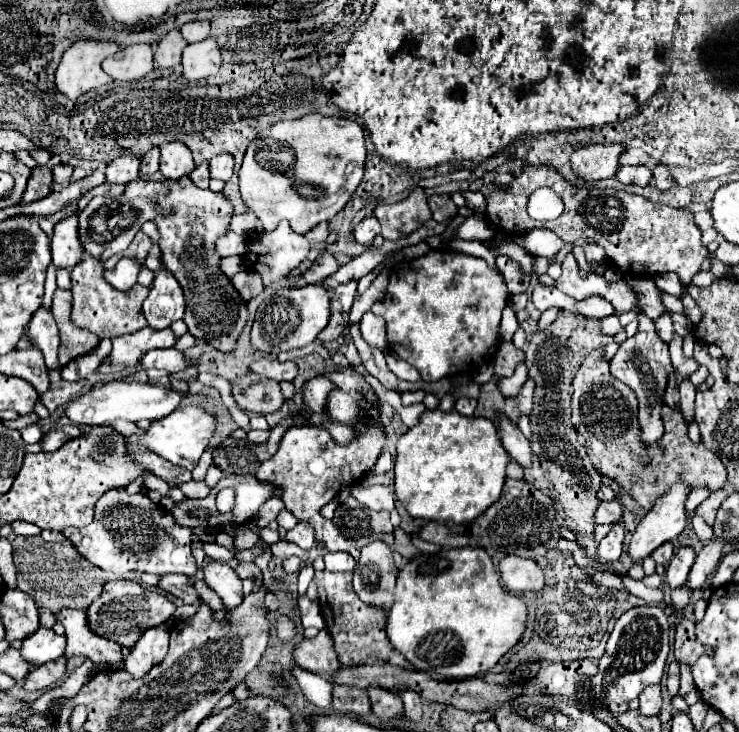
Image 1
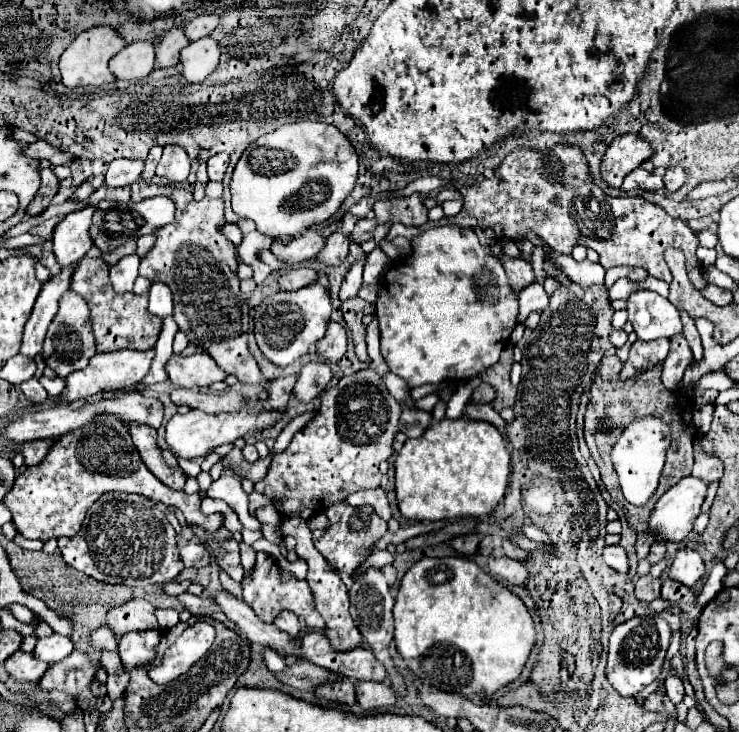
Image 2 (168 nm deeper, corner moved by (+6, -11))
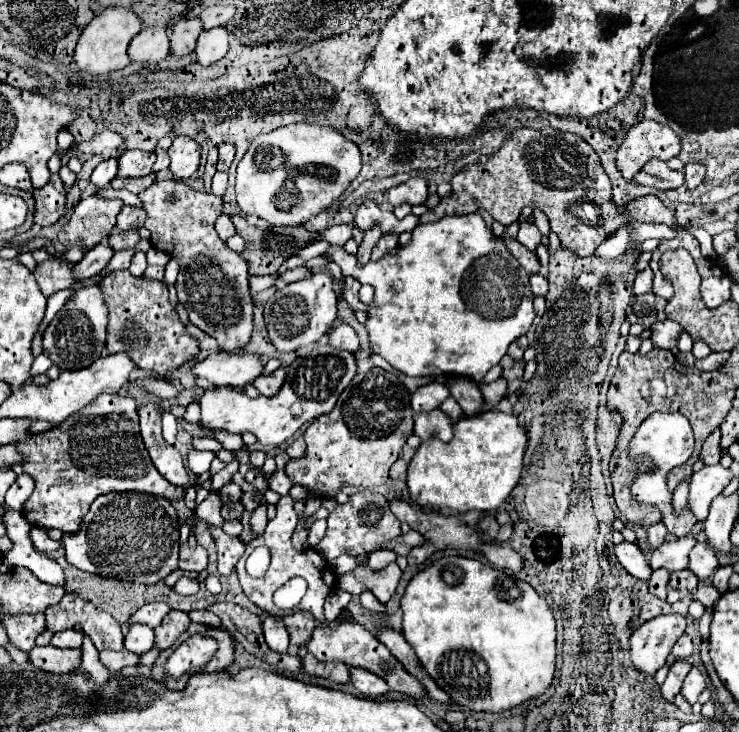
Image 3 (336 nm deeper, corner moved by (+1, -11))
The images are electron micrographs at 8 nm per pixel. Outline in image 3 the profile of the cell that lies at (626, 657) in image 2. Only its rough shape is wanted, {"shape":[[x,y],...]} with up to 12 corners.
{"shape":[[655,616],[629,636],[631,664],[643,676],[667,664],[685,616]]}

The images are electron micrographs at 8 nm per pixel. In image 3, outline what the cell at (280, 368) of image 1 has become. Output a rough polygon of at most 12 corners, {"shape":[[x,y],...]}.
{"shape":[[179,180],[139,198],[179,262],[189,322],[227,354],[253,330],[247,262],[215,232],[223,200]]}

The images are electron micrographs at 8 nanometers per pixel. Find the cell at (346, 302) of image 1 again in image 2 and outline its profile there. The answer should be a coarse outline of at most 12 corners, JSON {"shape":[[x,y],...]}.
{"shape":[[366,256],[350,266],[340,288],[340,300],[358,294]]}

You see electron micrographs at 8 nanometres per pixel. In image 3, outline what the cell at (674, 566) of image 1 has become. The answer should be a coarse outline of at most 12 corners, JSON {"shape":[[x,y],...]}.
{"shape":[[695,544],[689,554],[689,570],[705,582],[719,566],[717,552]]}

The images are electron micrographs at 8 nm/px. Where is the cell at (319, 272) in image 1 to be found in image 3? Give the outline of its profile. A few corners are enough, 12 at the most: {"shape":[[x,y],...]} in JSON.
{"shape":[[279,276],[249,278],[251,294],[275,286]]}

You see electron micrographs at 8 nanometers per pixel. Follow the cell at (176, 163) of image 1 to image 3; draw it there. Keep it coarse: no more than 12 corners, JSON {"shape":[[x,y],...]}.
{"shape":[[177,136],[169,148],[169,170],[177,180],[199,168],[197,142]]}

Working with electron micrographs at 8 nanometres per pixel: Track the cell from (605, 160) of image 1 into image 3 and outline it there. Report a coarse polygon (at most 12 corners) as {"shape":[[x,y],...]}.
{"shape":[[633,124],[617,150],[631,180],[647,160],[669,160],[679,136],[663,124]]}

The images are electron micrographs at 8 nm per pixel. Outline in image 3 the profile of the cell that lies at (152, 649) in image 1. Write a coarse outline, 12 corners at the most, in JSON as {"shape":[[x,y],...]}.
{"shape":[[143,624],[125,630],[125,648],[145,654],[153,648],[153,630]]}

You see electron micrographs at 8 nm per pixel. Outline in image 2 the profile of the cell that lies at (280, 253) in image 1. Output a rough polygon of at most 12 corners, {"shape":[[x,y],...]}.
{"shape":[[302,232],[288,244],[274,242],[272,254],[300,266],[326,244],[320,232]]}

